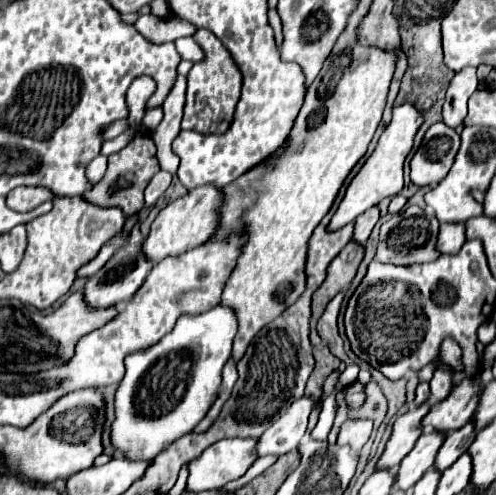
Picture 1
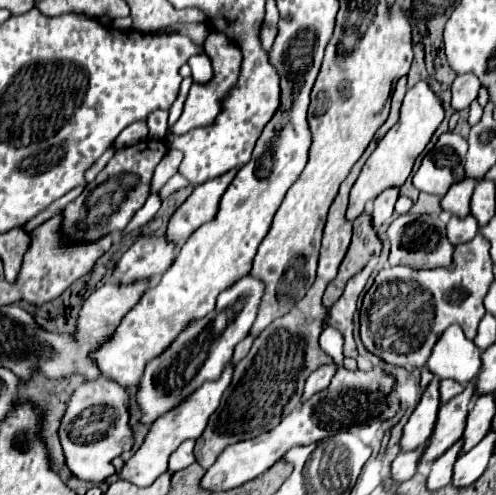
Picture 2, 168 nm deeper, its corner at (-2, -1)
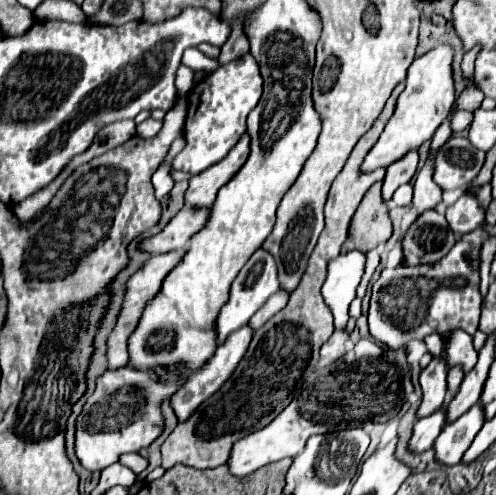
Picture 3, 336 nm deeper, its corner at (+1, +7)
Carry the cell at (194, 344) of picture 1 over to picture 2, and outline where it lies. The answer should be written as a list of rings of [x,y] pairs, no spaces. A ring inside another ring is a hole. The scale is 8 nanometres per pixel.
[[[254,276],[240,278],[236,284],[232,284],[230,288],[226,288],[218,296],[218,304],[216,304],[214,312],[210,312],[204,320],[198,320],[198,324],[192,324],[192,328],[186,328],[174,340],[174,344],[168,348],[168,352],[160,354],[158,360],[152,360],[152,362],[146,364],[144,376],[140,380],[140,390],[138,390],[138,404],[144,412],[144,416],[142,416],[144,424],[154,422],[160,414],[168,412],[168,408],[174,408],[176,404],[180,404],[180,400],[184,400],[184,396],[188,396],[190,392],[200,388],[200,384],[204,384],[206,380],[216,380],[220,376],[220,372],[224,370],[224,364],[232,358],[232,352],[234,352],[236,344],[250,332],[250,328],[256,320],[262,296],[264,296],[264,282],[262,280],[258,280]]]

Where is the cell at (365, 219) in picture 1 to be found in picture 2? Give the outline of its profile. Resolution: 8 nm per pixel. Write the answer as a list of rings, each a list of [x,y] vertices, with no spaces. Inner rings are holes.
[[[386,188],[376,200],[374,200],[374,210],[372,210],[372,224],[376,224],[376,230],[382,226],[382,222],[386,222],[392,212],[394,212],[394,204],[400,196],[400,188]]]

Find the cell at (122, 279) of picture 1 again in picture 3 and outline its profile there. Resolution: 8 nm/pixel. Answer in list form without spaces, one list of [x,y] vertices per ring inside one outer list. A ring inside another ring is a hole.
[[[183,206],[159,234],[143,238],[137,248],[147,254],[165,254],[171,250],[187,248],[191,236],[205,226],[207,216],[209,208]]]

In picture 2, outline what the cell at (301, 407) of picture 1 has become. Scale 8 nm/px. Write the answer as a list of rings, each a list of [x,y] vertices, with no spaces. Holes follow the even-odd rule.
[[[332,362],[332,364],[324,364],[324,366],[320,366],[316,372],[312,372],[312,376],[306,380],[302,400],[308,400],[308,396],[312,396],[312,394],[324,390],[324,388],[330,384],[330,380],[332,380],[332,376],[336,374],[336,370],[338,370],[338,364]]]

